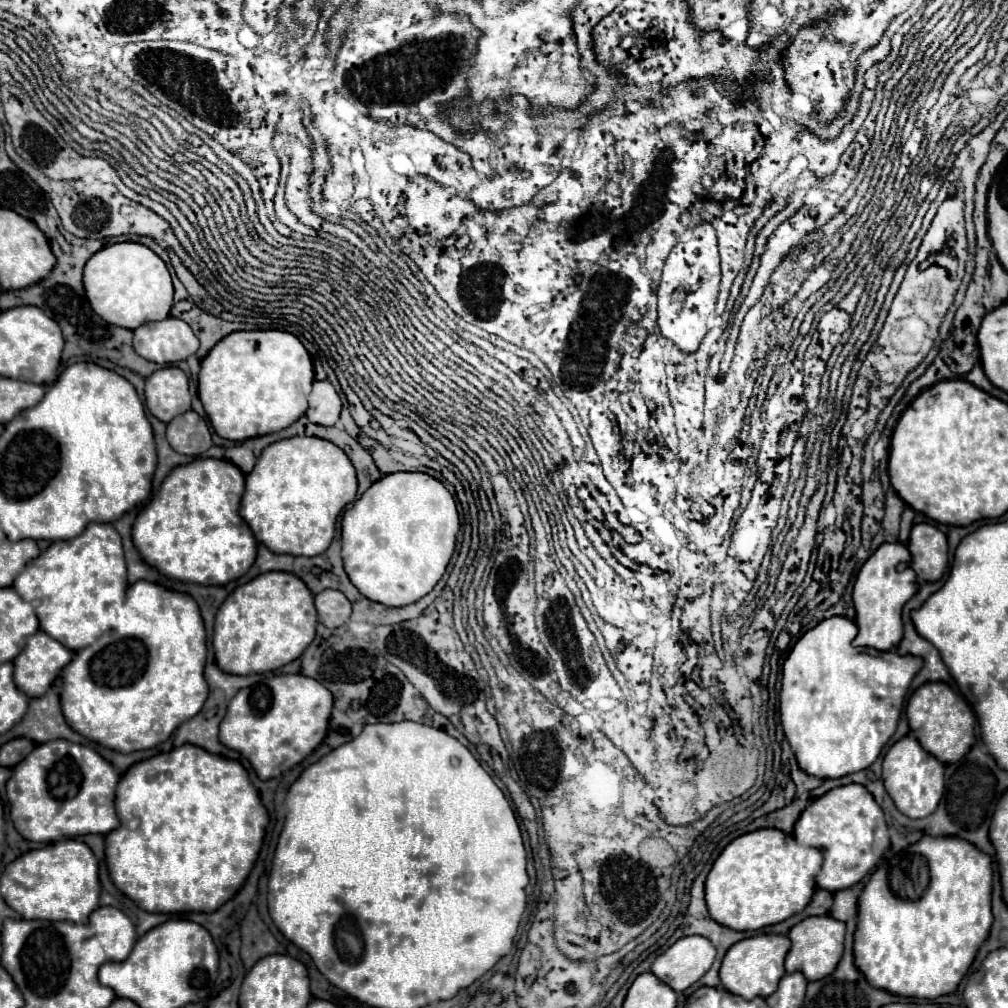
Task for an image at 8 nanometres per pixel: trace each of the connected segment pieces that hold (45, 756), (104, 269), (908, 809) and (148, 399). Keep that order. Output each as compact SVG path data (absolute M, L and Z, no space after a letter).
M69 740L39 744L13 768L13 776L7 782L11 820L17 832L33 842L57 842L85 834L105 836L119 826L115 812L117 782L117 770L89 746Z
M121 242L99 250L87 260L85 294L95 314L105 322L135 330L151 320L165 320L173 304L173 284L165 262L147 246L135 242Z
M903 736L895 742L883 758L883 782L897 810L909 818L929 816L943 796L943 768L945 766L935 756L927 754L913 736Z
M175 366L153 372L145 380L145 404L149 412L165 424L187 412L191 408L191 396L185 372Z

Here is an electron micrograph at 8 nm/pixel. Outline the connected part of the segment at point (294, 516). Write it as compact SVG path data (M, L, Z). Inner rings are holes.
M287 438L283 442L275 442L263 450L253 472L247 474L245 494L241 500L239 514L249 524L257 542L265 544L273 554L291 554L291 556L317 556L323 554L333 536L335 522L341 510L355 500L357 482L355 468L343 450L339 450L331 442L323 442L321 438Z

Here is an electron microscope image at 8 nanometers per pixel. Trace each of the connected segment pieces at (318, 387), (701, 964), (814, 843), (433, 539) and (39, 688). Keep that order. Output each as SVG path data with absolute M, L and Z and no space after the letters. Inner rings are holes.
M315 382L313 392L309 396L307 418L319 426L333 426L339 420L341 398L331 386L331 382Z
M681 938L665 954L657 956L651 970L675 992L683 992L711 968L713 960L715 948L707 938Z
M861 784L839 786L817 798L799 816L793 836L799 844L821 850L823 868L817 874L817 886L827 892L839 892L855 886L889 848L889 832L883 810Z
M421 472L387 474L343 514L343 566L365 598L387 608L403 608L421 600L441 580L453 556L457 532L455 500L439 480Z
M39 630L31 638L27 638L23 654L13 660L15 684L29 698L39 698L47 692L51 682L61 674L61 670L67 666L67 662L71 662L71 658L71 650L67 650L63 644L55 642L49 634L43 634L43 630Z

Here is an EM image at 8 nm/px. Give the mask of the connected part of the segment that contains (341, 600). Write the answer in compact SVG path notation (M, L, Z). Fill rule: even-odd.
M323 590L315 596L315 608L319 622L327 628L343 626L351 616L351 602L339 590Z

